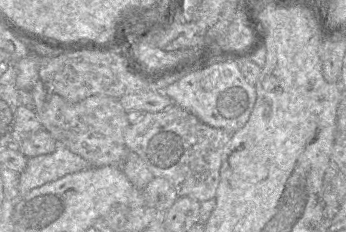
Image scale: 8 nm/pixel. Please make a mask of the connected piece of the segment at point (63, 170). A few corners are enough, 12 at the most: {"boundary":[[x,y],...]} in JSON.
{"boundary":[[56,142],[53,153],[27,159],[19,195],[88,168]]}

